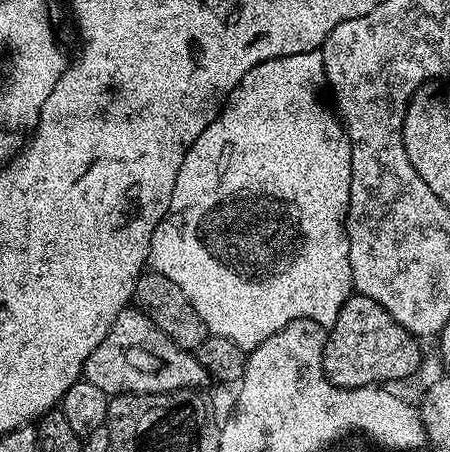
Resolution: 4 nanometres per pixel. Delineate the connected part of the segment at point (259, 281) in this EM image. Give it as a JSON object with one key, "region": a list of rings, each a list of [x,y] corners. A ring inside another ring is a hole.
{"region":[[[319,50],[301,52],[297,56],[281,56],[257,64],[236,84],[217,117],[207,125],[205,132],[193,140],[193,148],[185,152],[181,172],[177,172],[177,184],[173,184],[171,211],[157,224],[151,241],[149,266],[161,276],[169,276],[181,292],[193,304],[197,316],[214,337],[228,338],[245,352],[255,350],[269,336],[281,332],[293,320],[310,318],[321,327],[329,328],[337,320],[337,312],[353,293],[351,269],[349,268],[349,236],[347,235],[347,209],[349,208],[349,184],[351,183],[351,142],[343,123],[333,113],[332,107],[319,95],[324,85],[323,55]]]}

